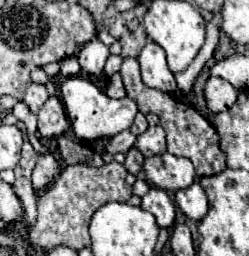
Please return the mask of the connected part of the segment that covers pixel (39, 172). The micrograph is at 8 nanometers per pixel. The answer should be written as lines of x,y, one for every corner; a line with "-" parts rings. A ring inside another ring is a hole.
40,155
38,163
34,167
34,173
32,173
34,189
44,189
46,185
50,185
54,181
56,175
58,175
56,159
52,155

